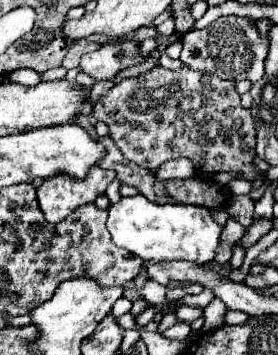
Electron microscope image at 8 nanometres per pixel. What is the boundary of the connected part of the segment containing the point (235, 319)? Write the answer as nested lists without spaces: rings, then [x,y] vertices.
[[[227,310],[225,315],[225,324],[226,325],[239,325],[246,322],[251,316],[248,314],[237,311],[237,310]]]

